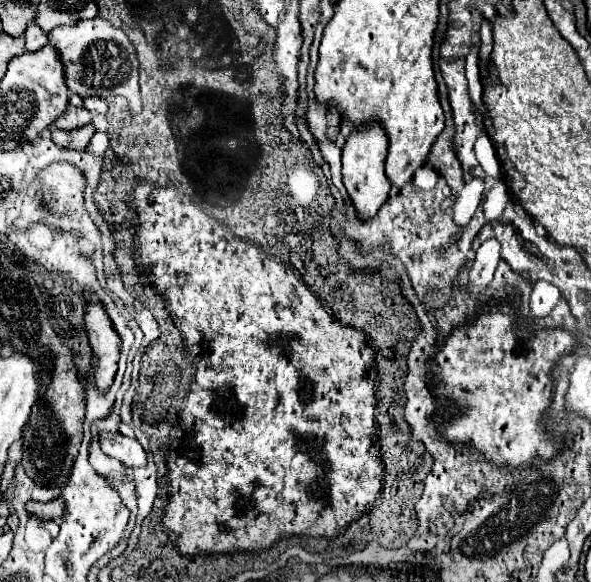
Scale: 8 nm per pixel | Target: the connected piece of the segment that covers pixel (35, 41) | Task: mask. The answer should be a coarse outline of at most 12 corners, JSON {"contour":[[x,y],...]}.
{"contour":[[33,23],[27,25],[25,49],[45,47],[47,35]]}

